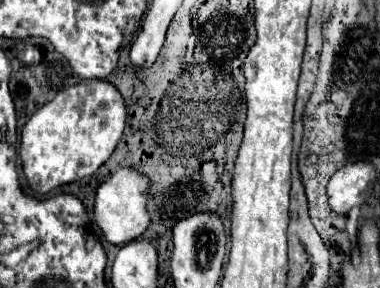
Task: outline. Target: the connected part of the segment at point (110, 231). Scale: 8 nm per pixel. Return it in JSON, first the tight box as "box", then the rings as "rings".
{"box":[94,167,150,245],"rings":[[[122,167],[114,175],[110,175],[96,191],[94,203],[94,223],[100,227],[102,235],[112,245],[124,245],[144,233],[150,225],[150,215],[146,211],[146,201],[150,193],[150,177],[140,173],[134,167]]]}

